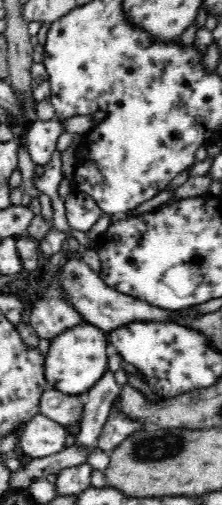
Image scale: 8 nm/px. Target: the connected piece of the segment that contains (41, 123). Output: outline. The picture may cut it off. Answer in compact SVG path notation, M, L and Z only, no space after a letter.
M38 119L30 122L30 125L20 132L35 164L47 165L55 151L57 137L63 131L64 129L57 119L49 121Z

